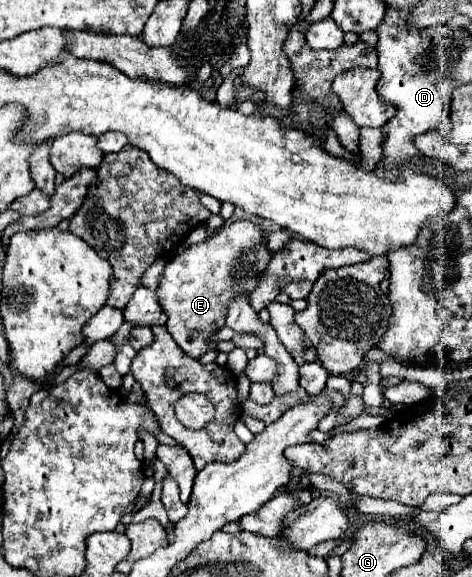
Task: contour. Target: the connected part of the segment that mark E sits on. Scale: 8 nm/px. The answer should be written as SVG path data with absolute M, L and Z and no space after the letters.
M248 220L224 222L224 228L216 236L206 238L206 242L202 244L190 246L186 252L178 254L166 264L156 294L162 310L168 316L166 330L188 356L198 358L206 350L216 350L216 344L208 344L208 338L216 330L226 326L224 320L230 298L234 298L238 290L250 294L260 282L260 278L254 276L250 276L248 280L234 280L230 272L236 268L236 260L252 246L256 246L262 238L264 232Z

